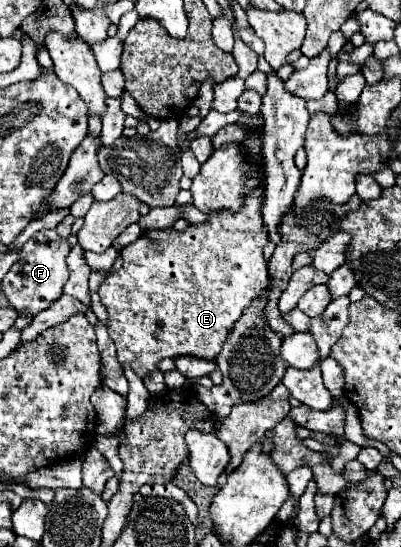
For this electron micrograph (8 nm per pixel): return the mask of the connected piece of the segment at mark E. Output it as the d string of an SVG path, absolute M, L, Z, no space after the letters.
M262 126L246 128L246 140L240 144L250 168L260 174L260 186L242 196L242 208L238 212L210 212L202 224L188 224L186 230L144 230L140 238L120 250L122 268L112 272L98 290L98 296L108 312L108 334L116 344L116 356L122 366L130 366L142 380L158 370L162 358L196 356L202 360L214 360L232 330L232 324L240 320L248 304L262 290L268 288L268 266L264 260L264 246L270 242L266 224L262 220L264 206L264 154L262 154Z

